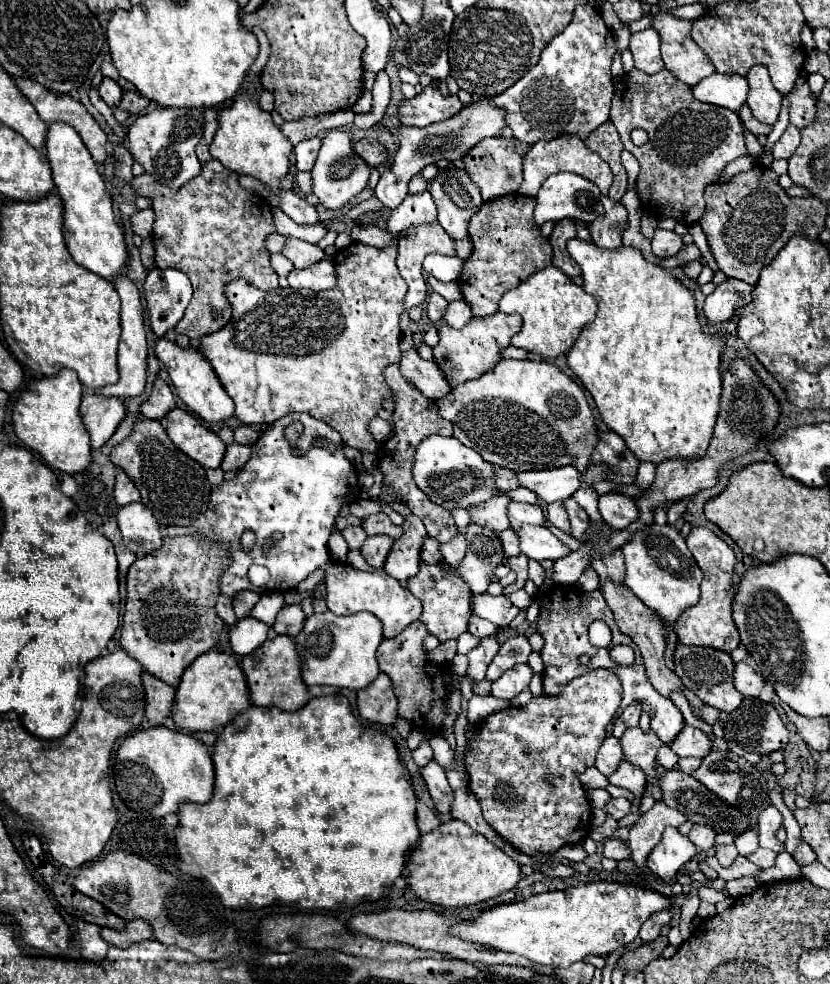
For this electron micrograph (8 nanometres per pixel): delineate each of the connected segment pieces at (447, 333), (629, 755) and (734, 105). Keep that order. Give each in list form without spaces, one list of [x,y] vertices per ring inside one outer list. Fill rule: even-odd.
[[[495,312],[485,318],[471,318],[461,330],[441,324],[437,328],[439,344],[433,348],[433,360],[443,370],[449,386],[455,388],[457,384],[461,384],[469,378],[481,376],[489,368],[493,368],[501,360],[501,350],[507,348],[509,340],[521,330],[521,324],[523,324],[521,316],[517,316],[517,314],[509,316],[509,314],[501,314],[501,312]]]
[[[627,728],[623,736],[619,738],[623,748],[623,758],[635,766],[639,766],[647,776],[655,778],[655,754],[663,746],[661,740],[657,740],[655,732],[641,732],[639,728]]]
[[[711,74],[709,78],[703,78],[701,84],[695,84],[693,96],[699,102],[715,104],[721,108],[729,108],[737,112],[745,104],[747,96],[747,80],[735,74]]]

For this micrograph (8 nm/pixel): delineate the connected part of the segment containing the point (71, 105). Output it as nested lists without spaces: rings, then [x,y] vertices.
[[[13,78],[13,82],[15,82],[15,86],[21,90],[21,94],[35,106],[39,118],[41,118],[45,124],[51,124],[51,122],[65,122],[65,124],[73,126],[73,128],[77,130],[77,134],[81,136],[83,144],[87,146],[87,150],[91,152],[91,156],[93,156],[95,162],[103,162],[103,160],[107,158],[107,152],[105,152],[107,136],[105,136],[105,132],[101,130],[101,126],[95,122],[95,118],[87,112],[87,108],[85,108],[79,100],[71,98],[69,94],[55,94],[55,92],[49,92],[45,86],[37,84],[37,82],[33,82],[33,80]]]

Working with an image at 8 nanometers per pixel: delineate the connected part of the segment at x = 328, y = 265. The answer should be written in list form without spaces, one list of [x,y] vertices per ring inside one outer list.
[[[323,258],[321,262],[317,262],[313,268],[305,268],[305,270],[293,270],[289,274],[289,286],[295,290],[301,288],[309,288],[309,290],[329,290],[335,288],[337,284],[337,274],[335,274],[335,266],[333,260]]]

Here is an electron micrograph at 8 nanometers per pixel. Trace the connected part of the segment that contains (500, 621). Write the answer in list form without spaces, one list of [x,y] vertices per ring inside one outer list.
[[[487,592],[473,594],[471,606],[473,606],[473,614],[475,616],[493,622],[499,628],[505,628],[519,612],[519,608],[513,606],[509,602],[509,598],[503,596],[503,594],[501,596],[491,596]]]

